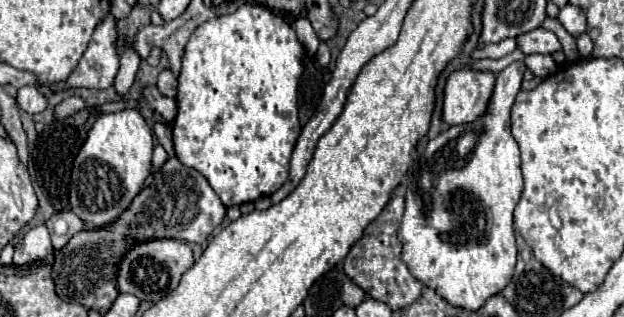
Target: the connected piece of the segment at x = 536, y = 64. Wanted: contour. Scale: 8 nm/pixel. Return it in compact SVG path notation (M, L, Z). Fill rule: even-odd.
M536 54L536 56L528 56L526 60L528 70L532 70L536 76L544 78L550 76L552 72L556 72L556 62L552 60L552 56L544 56L544 54Z

